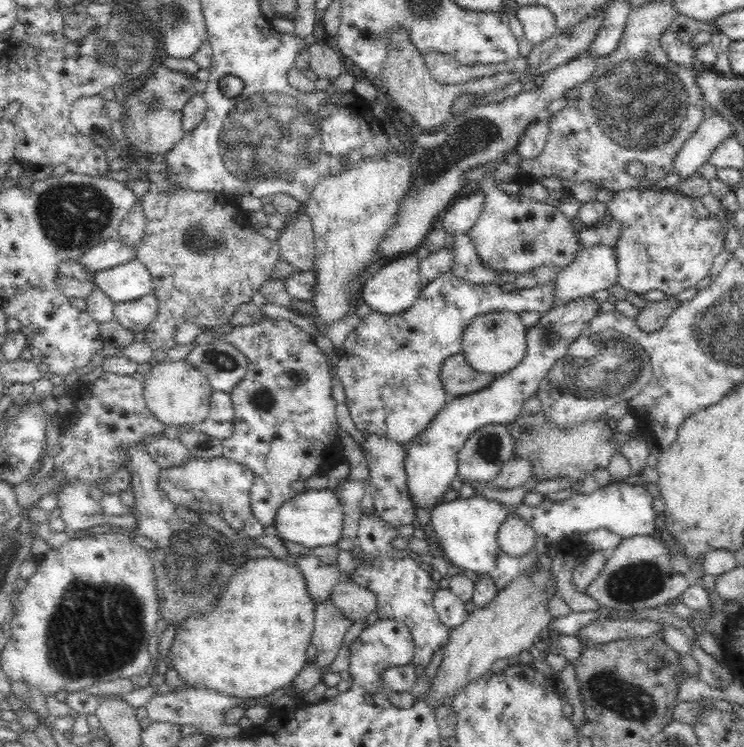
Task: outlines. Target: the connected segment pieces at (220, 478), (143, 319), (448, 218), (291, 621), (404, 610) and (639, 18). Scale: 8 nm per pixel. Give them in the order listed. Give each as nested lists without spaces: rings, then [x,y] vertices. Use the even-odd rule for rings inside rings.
[[[220,456],[218,458],[188,458],[180,466],[162,468],[158,474],[158,485],[164,495],[176,505],[188,510],[204,510],[219,514],[239,535],[257,537],[268,530],[256,520],[251,509],[250,491],[254,484],[254,473],[235,460]]]
[[[151,291],[138,300],[117,302],[113,307],[113,317],[123,328],[134,334],[140,333],[154,323],[158,306],[158,298]]]
[[[479,189],[466,197],[455,198],[442,212],[442,224],[448,236],[462,232],[466,234],[483,209],[485,194]]]
[[[274,556],[249,558],[236,566],[228,584],[220,590],[212,614],[194,612],[178,626],[169,652],[172,667],[186,686],[216,689],[218,693],[240,698],[264,697],[290,685],[308,662],[306,650],[312,642],[314,609],[314,599],[310,597],[304,575],[297,565]]]
[[[362,511],[360,526],[358,526],[359,548],[363,554],[363,561],[350,574],[352,581],[368,588],[376,594],[376,612],[380,619],[396,619],[406,623],[414,639],[415,652],[412,656],[412,665],[420,664],[426,668],[434,651],[445,644],[449,639],[450,628],[437,615],[433,605],[438,585],[431,578],[428,571],[422,569],[409,556],[399,559],[392,558],[395,551],[392,540],[398,538],[398,528],[386,524],[380,517],[368,515]]]
[[[652,1],[631,10],[618,48],[600,58],[594,74],[580,83],[574,94],[567,96],[567,105],[549,118],[549,137],[542,153],[530,160],[521,160],[518,184],[532,184],[543,176],[556,176],[573,182],[594,182],[598,188],[617,193],[626,189],[647,189],[660,178],[672,173],[672,164],[685,140],[704,120],[704,95],[696,83],[696,72],[674,64],[661,48],[660,36],[669,30],[678,12],[673,2]],[[638,161],[646,167],[642,178],[630,176],[625,166]]]

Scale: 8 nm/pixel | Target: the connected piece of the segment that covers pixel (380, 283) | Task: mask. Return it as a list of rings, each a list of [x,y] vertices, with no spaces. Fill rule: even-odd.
[[[416,254],[404,255],[398,257],[394,262],[380,265],[372,270],[363,279],[360,288],[359,300],[373,311],[384,315],[392,315],[403,312],[412,307],[415,300],[418,299],[423,290],[423,283],[420,277],[420,263]]]

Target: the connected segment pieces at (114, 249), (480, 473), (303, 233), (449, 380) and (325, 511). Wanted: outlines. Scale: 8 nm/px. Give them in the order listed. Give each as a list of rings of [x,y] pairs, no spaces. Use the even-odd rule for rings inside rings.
[[[118,236],[110,237],[84,252],[78,262],[89,274],[98,274],[135,259],[136,248],[123,244]]]
[[[488,424],[472,433],[458,452],[457,476],[490,485],[503,464],[514,457],[514,439],[508,425]]]
[[[304,205],[300,212],[296,212],[294,217],[290,217],[285,222],[285,228],[281,231],[277,239],[279,245],[280,258],[292,267],[300,271],[311,270],[316,260],[315,256],[315,236],[310,217],[304,211]]]
[[[456,353],[443,360],[440,381],[449,398],[471,394],[487,388],[496,376],[476,372],[465,359],[464,353]]]
[[[328,487],[322,490],[305,489],[280,505],[271,532],[280,539],[302,544],[306,548],[330,546],[342,538],[342,516],[344,516],[342,505],[334,489],[330,490]]]

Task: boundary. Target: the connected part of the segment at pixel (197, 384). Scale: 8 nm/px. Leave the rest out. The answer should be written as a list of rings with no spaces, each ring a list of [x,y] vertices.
[[[168,359],[152,363],[152,369],[144,374],[144,399],[148,410],[165,426],[194,424],[208,418],[212,387],[208,379],[184,359],[171,362]]]

